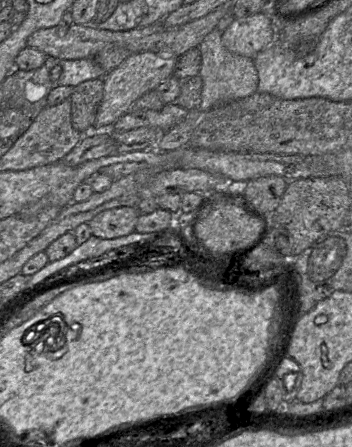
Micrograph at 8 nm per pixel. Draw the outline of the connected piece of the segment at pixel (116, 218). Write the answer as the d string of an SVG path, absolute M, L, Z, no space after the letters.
M119 207L99 213L88 225L92 236L116 239L135 232L139 216L136 207Z

